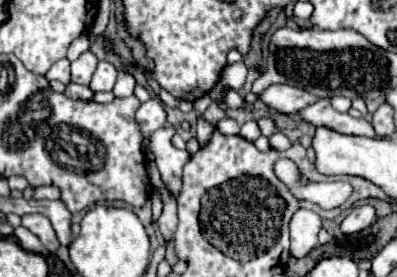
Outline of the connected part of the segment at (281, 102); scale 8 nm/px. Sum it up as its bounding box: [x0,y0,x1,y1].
[261,85,319,113]

